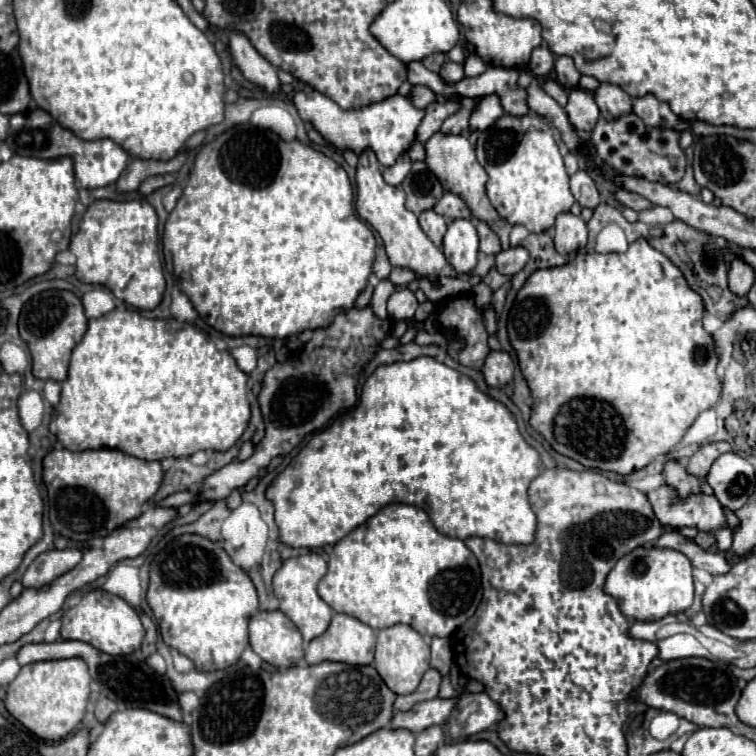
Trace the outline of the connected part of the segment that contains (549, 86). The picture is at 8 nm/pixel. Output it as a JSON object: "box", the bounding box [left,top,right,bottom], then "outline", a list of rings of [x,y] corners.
{"box":[543,79,567,107],"outline":[[[547,79],[545,83],[543,83],[543,89],[545,89],[545,93],[547,95],[551,95],[551,97],[559,97],[561,95],[561,107],[565,107],[565,103],[567,103],[567,89],[565,87],[561,87],[555,79]]]}

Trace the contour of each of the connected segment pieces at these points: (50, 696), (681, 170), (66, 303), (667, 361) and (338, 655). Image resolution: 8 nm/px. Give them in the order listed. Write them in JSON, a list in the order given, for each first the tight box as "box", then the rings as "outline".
[{"box":[5,657,91,741],"outline":[[[81,657],[35,661],[21,667],[19,675],[9,683],[5,707],[37,737],[45,741],[59,741],[83,719],[85,707],[89,703],[89,683],[91,675],[87,663]]]},{"box":[589,113,687,185],"outline":[[[627,113],[611,121],[599,117],[595,129],[589,133],[589,139],[597,151],[597,157],[619,175],[633,175],[663,185],[675,185],[683,179],[687,167],[685,151],[679,145],[679,135],[681,133],[677,129],[647,127],[635,113]]]},{"box":[19,289,87,381],"outline":[[[51,289],[33,295],[23,305],[19,317],[19,335],[31,351],[33,375],[39,379],[63,381],[67,377],[71,351],[83,339],[85,331],[87,331],[87,317],[83,313],[81,299],[75,293]]]},{"box":[509,237,721,475],"outline":[[[643,237],[633,241],[625,253],[579,253],[571,263],[553,269],[535,271],[525,285],[519,289],[517,299],[509,313],[509,339],[513,349],[517,351],[521,373],[531,389],[533,411],[529,423],[545,437],[545,441],[561,455],[579,461],[585,467],[615,471],[619,475],[629,475],[645,465],[649,465],[657,455],[669,453],[685,435],[685,431],[693,425],[697,415],[709,407],[713,407],[721,397],[721,379],[717,375],[719,351],[713,341],[713,335],[703,327],[705,303],[697,291],[689,287],[681,269],[673,265],[673,261],[661,251],[653,249]]]},{"box":[305,613,375,665],"outline":[[[335,613],[327,631],[307,645],[305,661],[309,665],[321,661],[369,665],[373,663],[373,651],[375,631],[351,615]]]}]

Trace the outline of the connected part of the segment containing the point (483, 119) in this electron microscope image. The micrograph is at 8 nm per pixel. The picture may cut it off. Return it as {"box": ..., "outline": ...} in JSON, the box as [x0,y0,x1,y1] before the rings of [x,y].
{"box":[471,95,503,131],"outline":[[[487,95],[487,97],[479,103],[477,111],[471,115],[471,129],[481,129],[481,131],[483,131],[485,127],[493,125],[501,115],[503,115],[501,103],[495,101],[495,95]]]}

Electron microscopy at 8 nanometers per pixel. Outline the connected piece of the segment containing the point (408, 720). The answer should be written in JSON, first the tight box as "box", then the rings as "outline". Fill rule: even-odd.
{"box":[391,693,461,733],"outline":[[[461,693],[453,699],[435,697],[435,699],[417,703],[413,709],[405,713],[397,711],[391,721],[391,729],[409,729],[413,733],[421,733],[425,727],[443,725],[451,717],[451,713],[457,709],[459,699],[461,699]]]}

